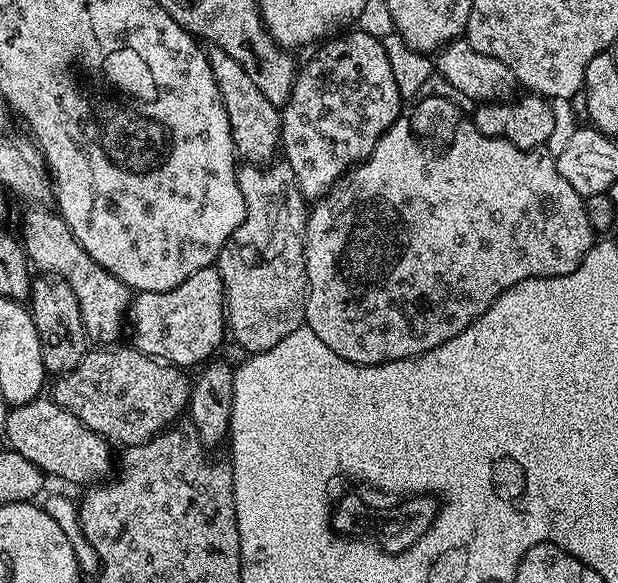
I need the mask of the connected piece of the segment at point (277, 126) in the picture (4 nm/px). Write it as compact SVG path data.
M209 47L207 54L211 73L215 77L215 85L219 85L219 97L223 101L223 109L227 109L233 150L249 165L268 165L274 162L281 151L281 112L279 108L271 105L271 101L267 101L267 97L263 97L263 92L256 87L255 81L251 81L250 75L244 71L243 65L239 65L239 61L235 61L235 57L223 53L223 49L218 47Z

